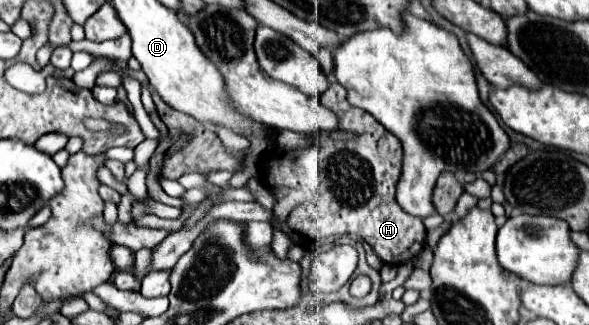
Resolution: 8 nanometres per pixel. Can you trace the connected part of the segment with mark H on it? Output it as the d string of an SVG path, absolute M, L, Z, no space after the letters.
M334 81L328 87L328 91L324 93L322 99L326 99L326 107L332 109L340 117L340 129L342 131L354 131L356 139L352 139L352 141L332 141L332 139L328 139L328 133L312 135L314 145L310 145L306 149L298 149L298 151L286 151L286 153L282 153L282 157L272 157L266 163L264 179L272 187L286 185L286 187L300 189L302 161L314 161L316 159L318 165L320 165L320 171L324 175L324 191L320 187L318 197L314 197L314 199L310 199L310 201L306 201L300 207L290 211L290 217L288 217L290 229L300 233L300 235L306 235L310 239L324 239L324 237L342 235L342 233L358 235L368 245L372 245L372 249L378 253L378 257L388 265L402 265L402 263L418 257L420 251L424 249L426 227L422 225L420 217L404 213L400 209L400 205L396 203L396 183L402 175L402 145L400 145L398 137L388 133L388 129L384 129L370 113L366 113L358 107L352 107L346 99L346 89L340 83Z

